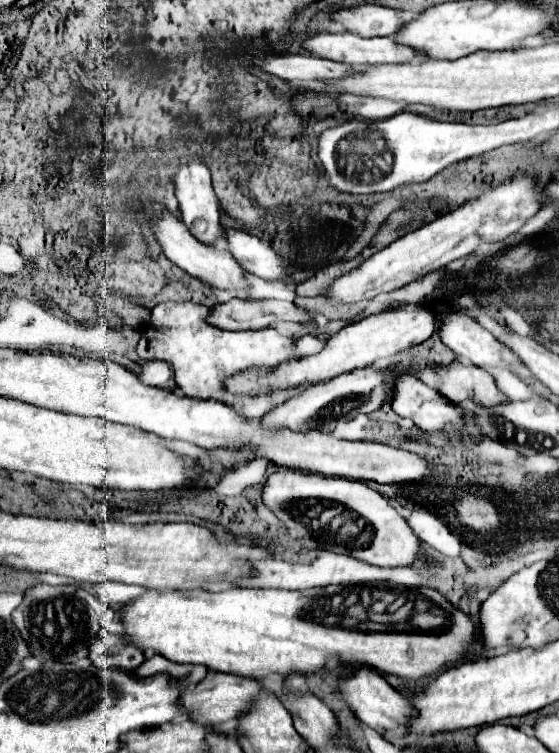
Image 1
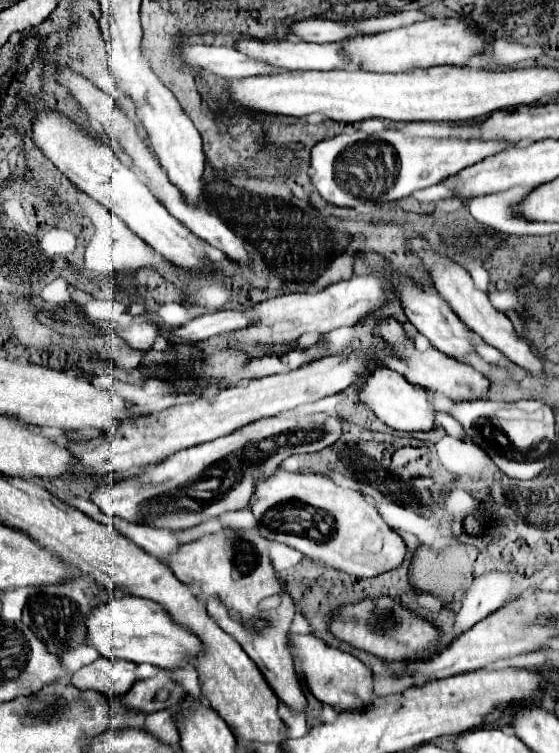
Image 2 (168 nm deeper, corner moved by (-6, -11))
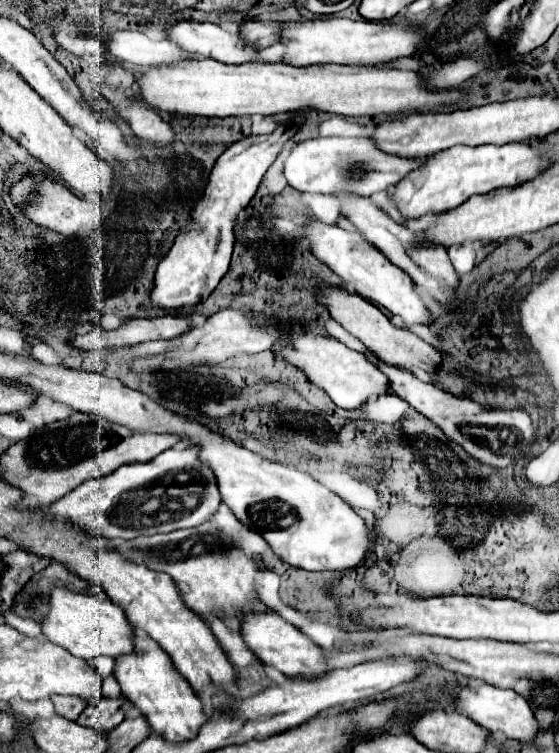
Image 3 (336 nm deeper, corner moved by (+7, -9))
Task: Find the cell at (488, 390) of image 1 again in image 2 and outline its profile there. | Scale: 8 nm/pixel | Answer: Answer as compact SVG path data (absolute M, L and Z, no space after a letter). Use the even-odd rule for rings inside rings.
M382 319L378 325L376 325L376 335L382 337L382 341L394 351L394 355L408 365L408 379L412 383L418 383L422 387L430 387L430 389L436 389L440 393L444 393L448 399L452 401L466 401L466 399L472 399L472 397L484 397L490 383L488 379L478 373L474 367L470 367L468 363L462 363L458 359L452 359L448 355L444 355L442 351L434 349L434 347L428 347L426 351L418 351L414 347L414 341L406 337L402 325L396 321L396 319Z

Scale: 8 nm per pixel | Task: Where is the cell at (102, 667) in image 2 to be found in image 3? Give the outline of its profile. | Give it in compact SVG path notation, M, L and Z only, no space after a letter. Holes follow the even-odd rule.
M51 695L51 701L55 705L55 711L67 719L77 719L81 711L87 707L87 701L83 697L73 695Z

